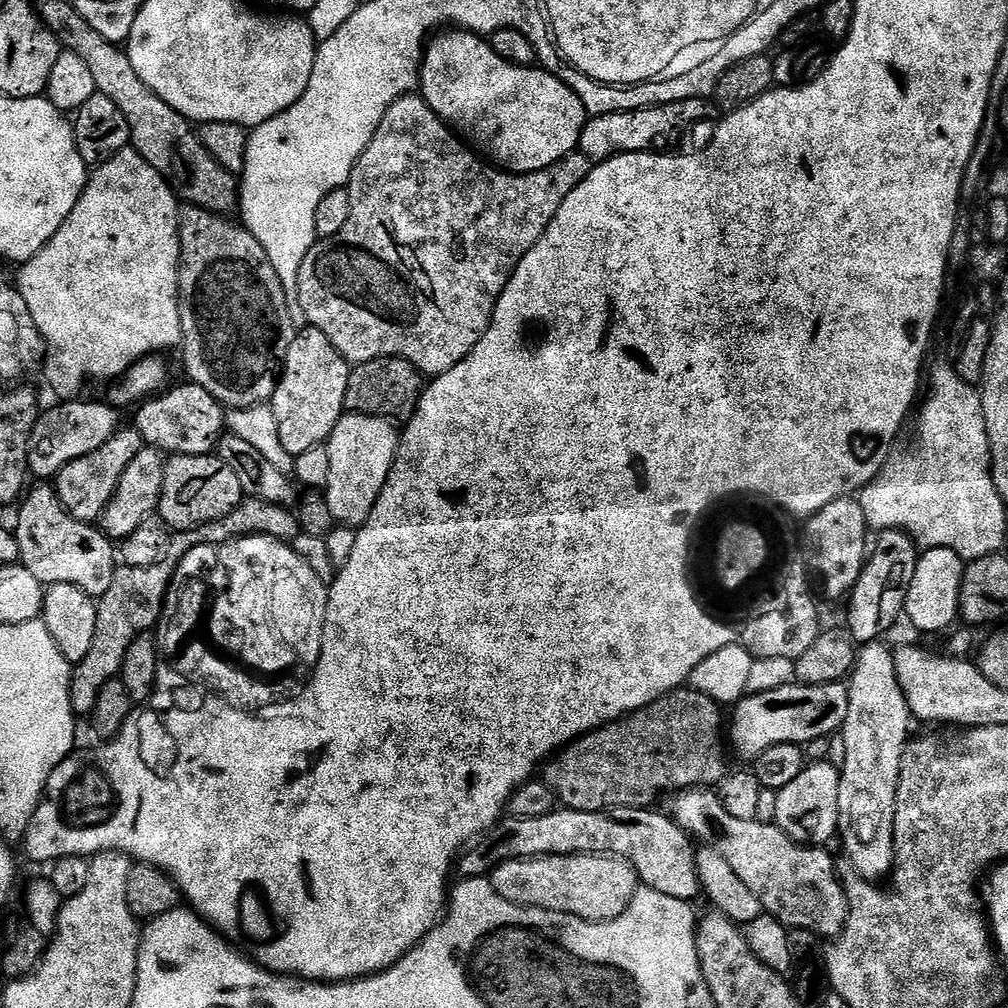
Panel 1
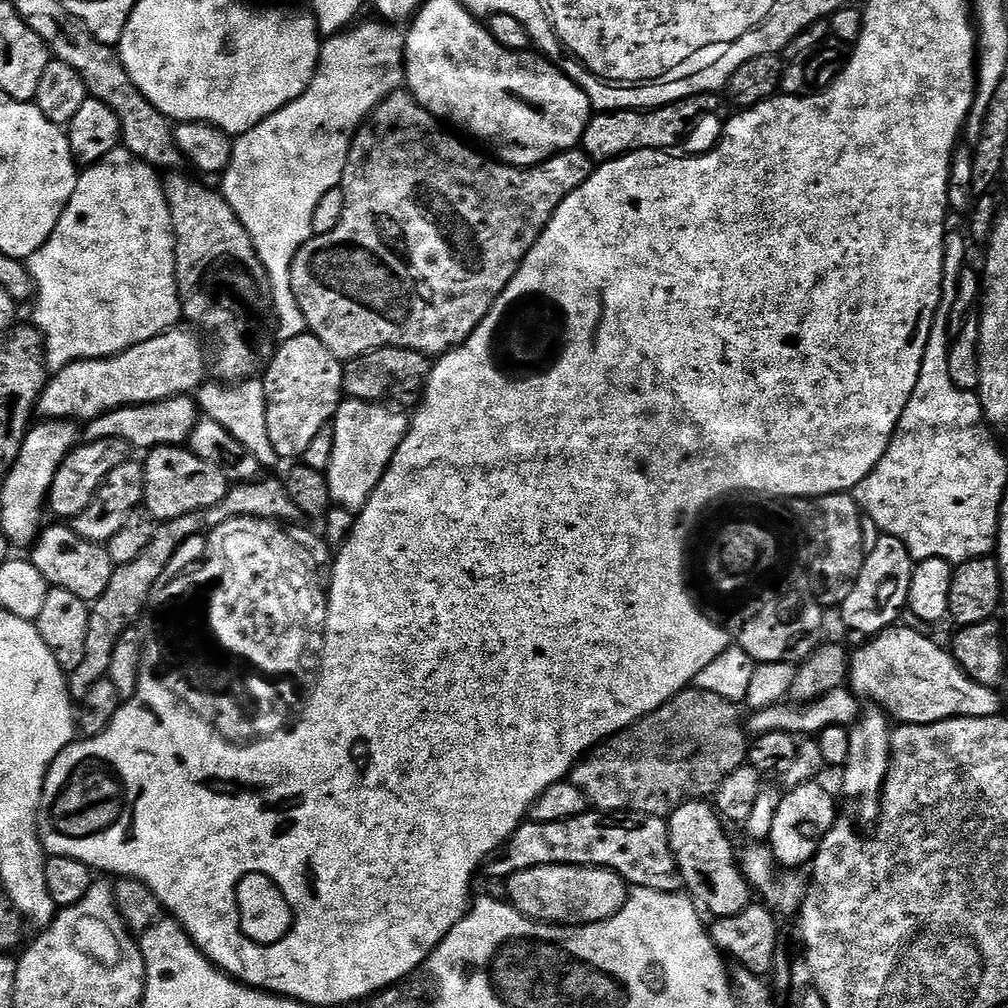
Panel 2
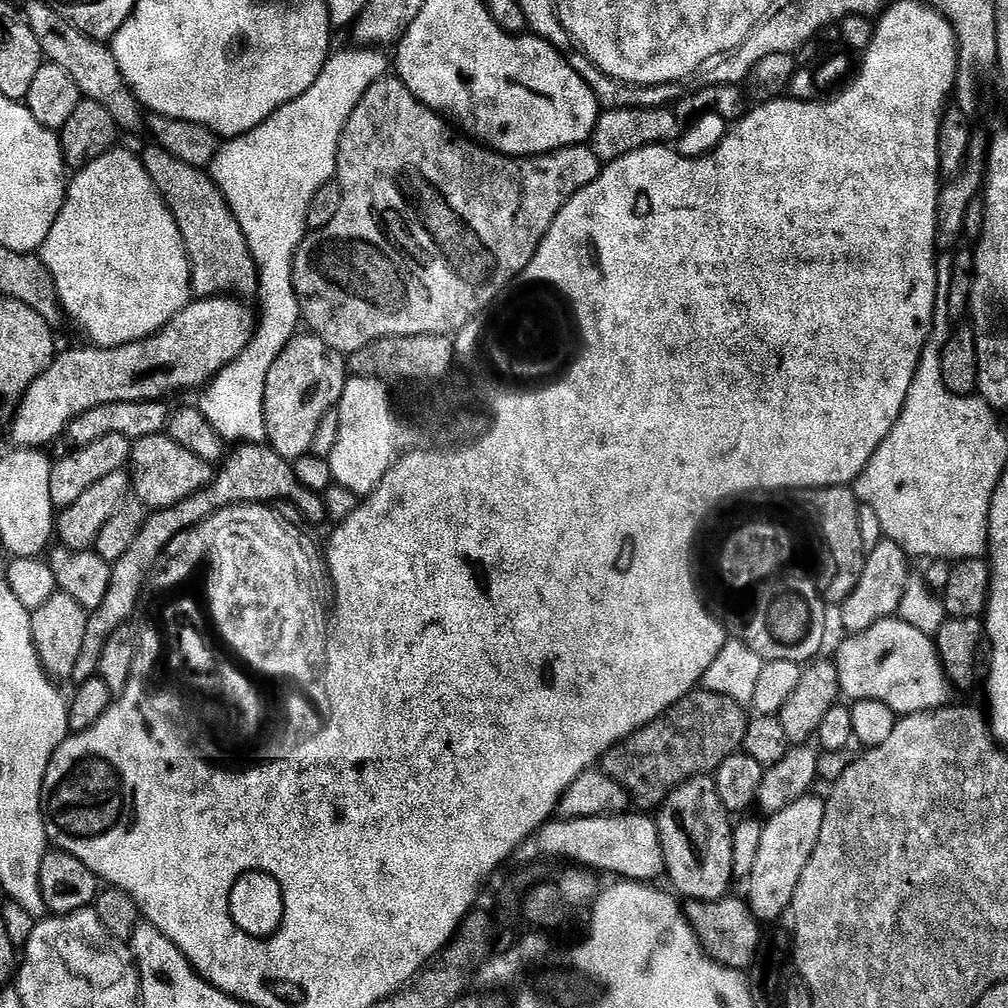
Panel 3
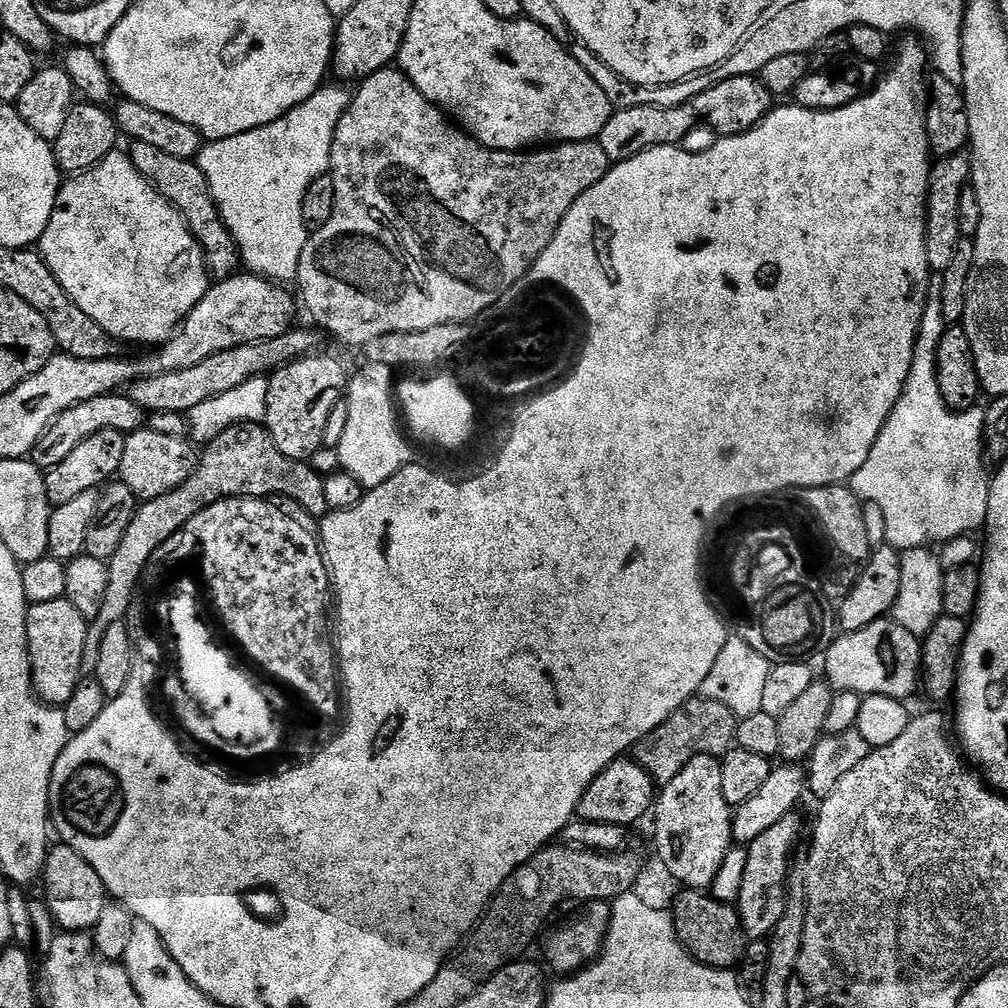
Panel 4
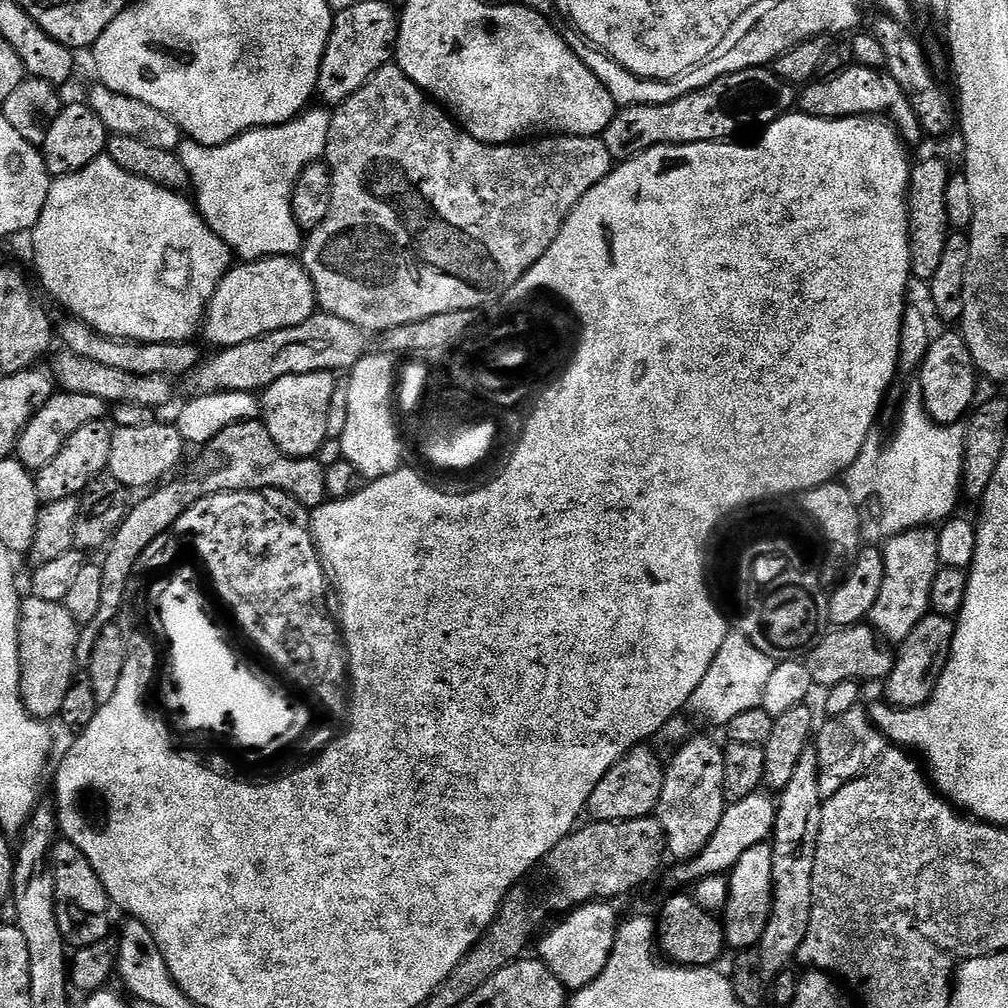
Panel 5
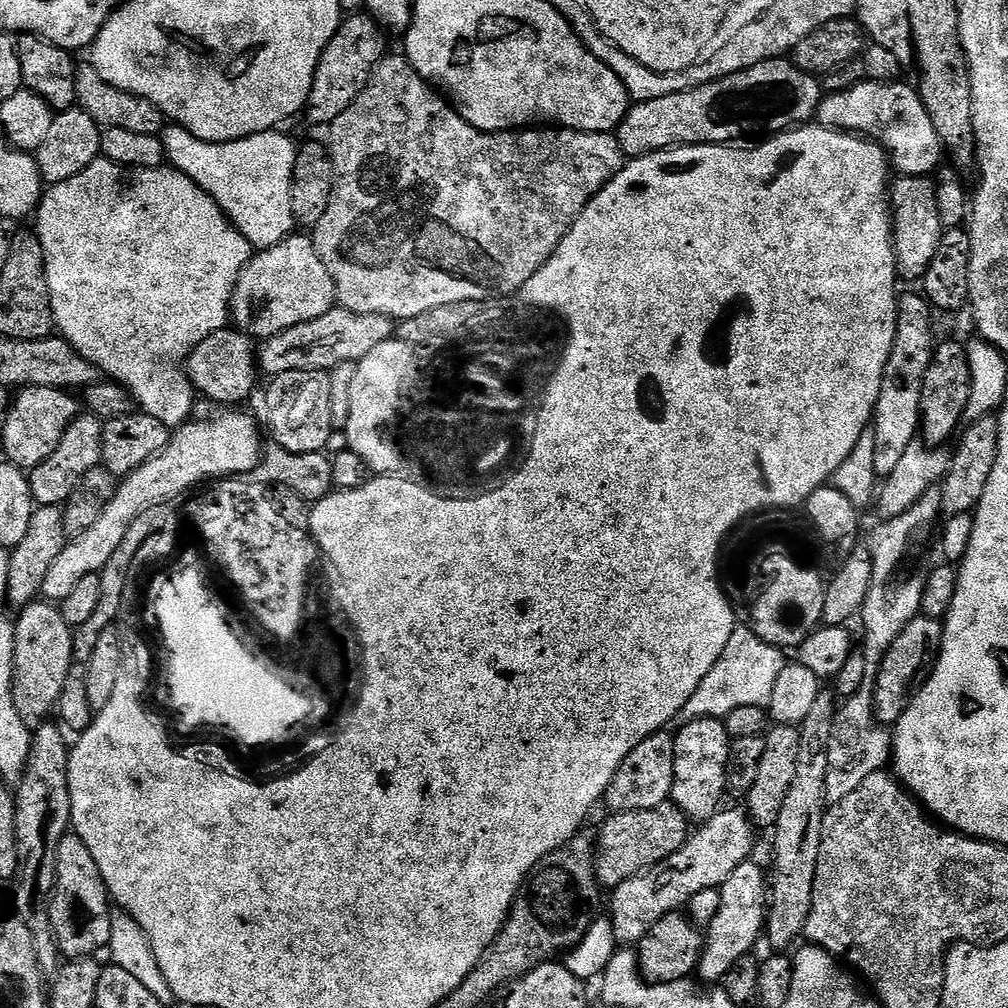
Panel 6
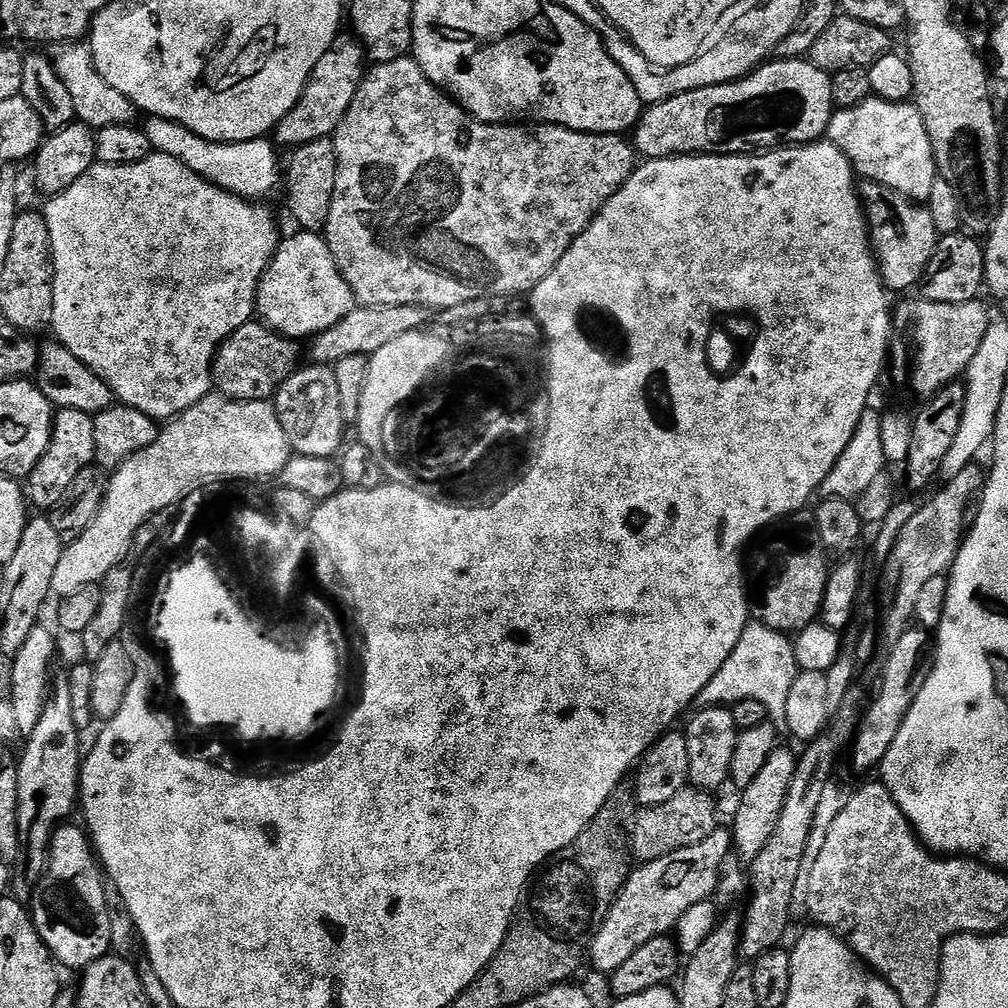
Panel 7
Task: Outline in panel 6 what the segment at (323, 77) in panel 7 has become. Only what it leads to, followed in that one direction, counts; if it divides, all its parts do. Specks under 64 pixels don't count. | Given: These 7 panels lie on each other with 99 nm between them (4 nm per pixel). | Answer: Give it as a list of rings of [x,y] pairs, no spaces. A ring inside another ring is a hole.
[[[348,14],[341,19],[334,38],[330,38],[318,62],[318,70],[314,74],[314,82],[308,95],[306,116],[314,123],[332,124],[335,120],[339,121],[360,96],[368,79],[385,59],[383,35],[385,33],[380,25],[367,14]]]

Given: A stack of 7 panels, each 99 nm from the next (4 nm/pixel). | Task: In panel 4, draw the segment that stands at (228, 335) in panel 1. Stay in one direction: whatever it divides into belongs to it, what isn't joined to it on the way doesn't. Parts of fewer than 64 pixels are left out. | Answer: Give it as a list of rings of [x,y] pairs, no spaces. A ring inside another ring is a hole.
[[[135,142],[131,147],[130,155],[134,166],[180,211],[186,226],[199,242],[200,249],[204,251],[204,265],[208,268],[209,277],[219,282],[237,275],[242,264],[240,250],[230,230],[226,230],[218,214],[218,206],[210,194],[210,182],[206,182],[206,174],[202,174],[195,160],[173,158],[171,154],[158,150],[158,146],[150,146],[150,142]]]

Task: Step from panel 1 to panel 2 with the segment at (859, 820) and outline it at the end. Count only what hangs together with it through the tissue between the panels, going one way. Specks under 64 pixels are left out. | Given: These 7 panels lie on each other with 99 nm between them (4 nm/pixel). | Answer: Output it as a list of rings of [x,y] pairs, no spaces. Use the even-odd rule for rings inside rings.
[[[868,706],[860,713],[860,719],[850,728],[850,750],[844,773],[844,792],[848,796],[860,796],[856,808],[869,826],[880,819],[880,794],[888,777],[888,763],[892,760],[892,730],[894,724],[887,712],[879,706]]]

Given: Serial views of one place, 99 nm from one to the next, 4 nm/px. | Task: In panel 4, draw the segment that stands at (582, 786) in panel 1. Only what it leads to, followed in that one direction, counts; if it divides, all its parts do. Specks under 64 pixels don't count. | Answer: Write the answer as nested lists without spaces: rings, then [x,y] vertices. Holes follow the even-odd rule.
[[[703,698],[687,700],[662,726],[658,726],[646,738],[636,743],[634,749],[635,763],[639,764],[657,785],[663,786],[679,774],[692,758],[699,755],[723,757],[733,747],[736,738],[738,718],[722,702]]]

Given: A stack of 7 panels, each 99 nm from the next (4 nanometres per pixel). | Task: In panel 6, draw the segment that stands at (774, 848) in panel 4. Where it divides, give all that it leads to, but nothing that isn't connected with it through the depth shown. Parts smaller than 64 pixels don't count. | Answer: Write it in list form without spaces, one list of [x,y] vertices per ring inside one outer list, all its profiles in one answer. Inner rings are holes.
[[[755,859],[744,861],[724,885],[719,888],[721,901],[713,920],[706,925],[704,937],[704,953],[700,959],[698,976],[708,986],[716,986],[724,979],[724,975],[736,965],[743,956],[749,955],[756,943],[761,943],[766,932],[768,906],[770,903],[770,880],[766,872],[755,864]]]

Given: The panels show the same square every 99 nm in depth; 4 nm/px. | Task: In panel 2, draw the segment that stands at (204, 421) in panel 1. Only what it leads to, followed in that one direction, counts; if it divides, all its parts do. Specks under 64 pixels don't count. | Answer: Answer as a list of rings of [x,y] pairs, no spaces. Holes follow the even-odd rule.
[[[191,395],[171,396],[153,404],[135,404],[118,410],[110,410],[98,418],[87,421],[82,428],[83,439],[87,442],[102,442],[106,438],[118,438],[128,444],[129,449],[175,448],[187,445],[196,421],[202,413],[197,401]]]

